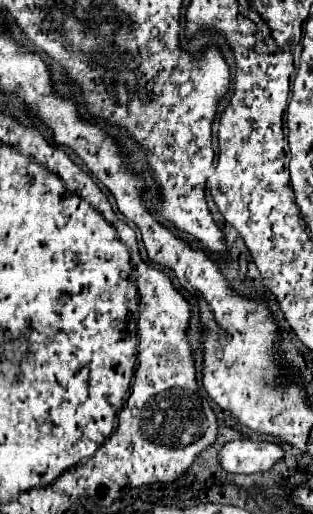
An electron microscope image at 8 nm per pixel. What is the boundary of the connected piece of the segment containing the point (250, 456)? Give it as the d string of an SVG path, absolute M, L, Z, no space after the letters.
M233 440L223 446L219 462L227 472L255 474L255 472L267 472L283 456L285 456L283 448L271 442Z

